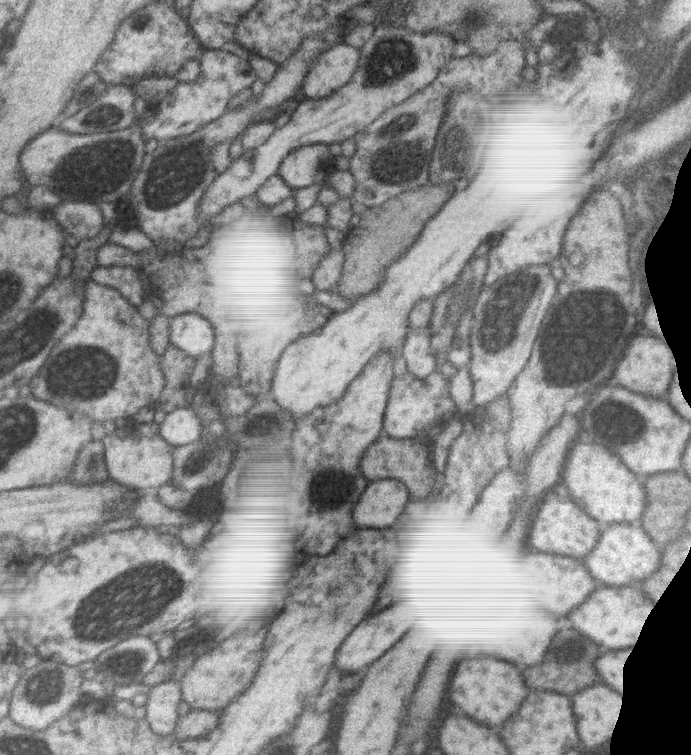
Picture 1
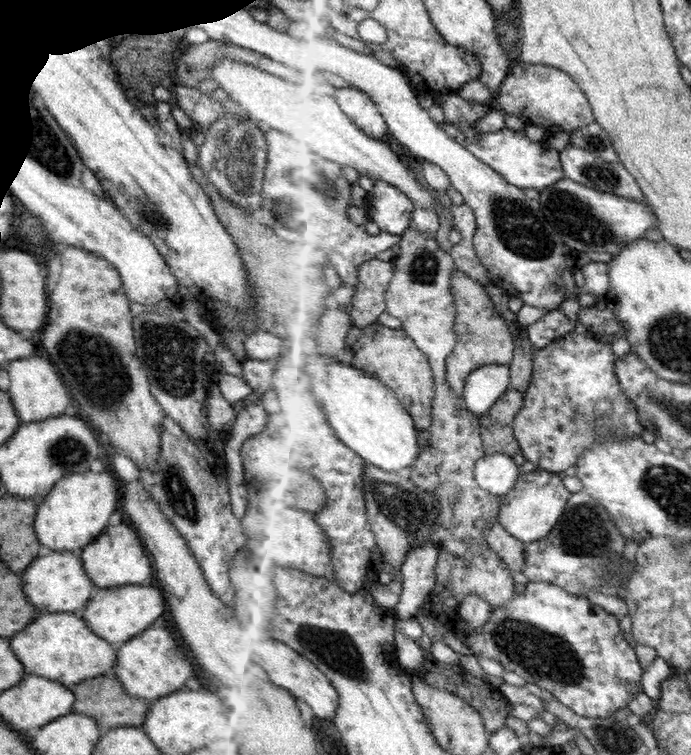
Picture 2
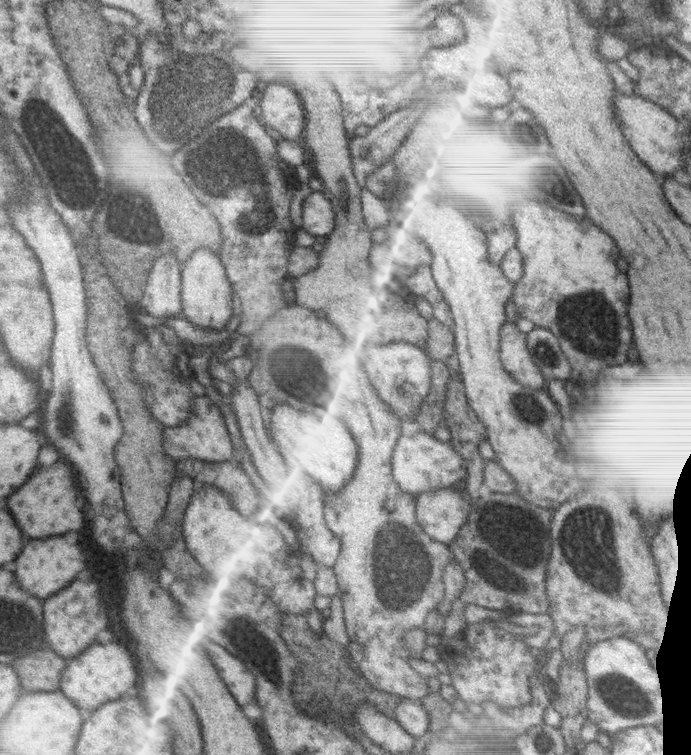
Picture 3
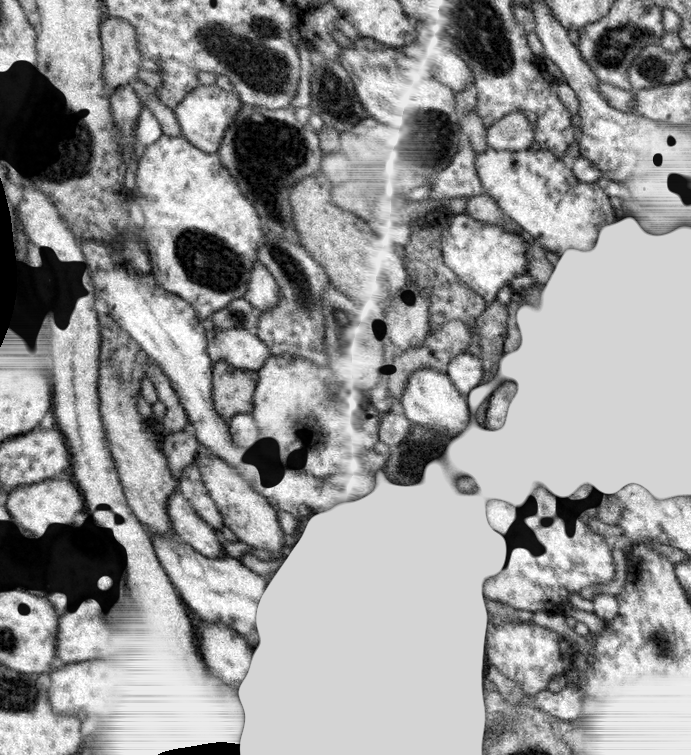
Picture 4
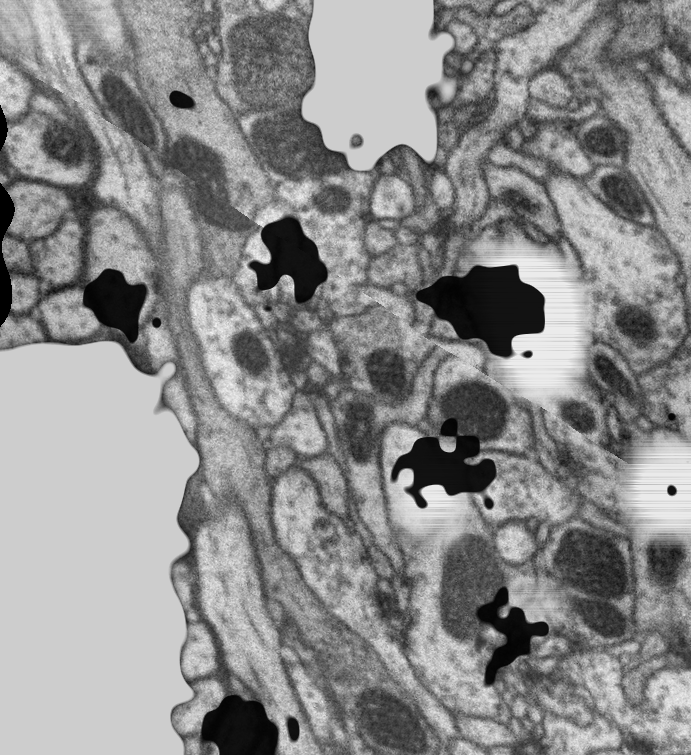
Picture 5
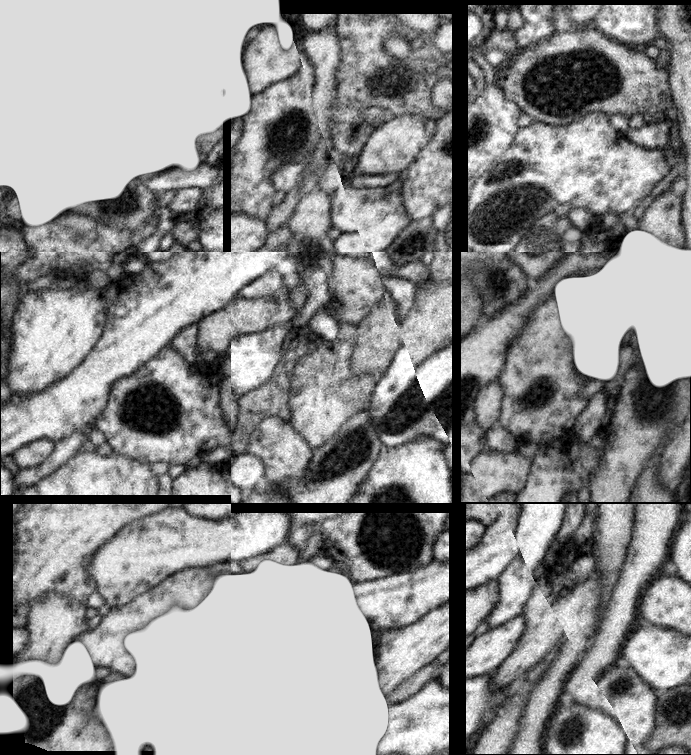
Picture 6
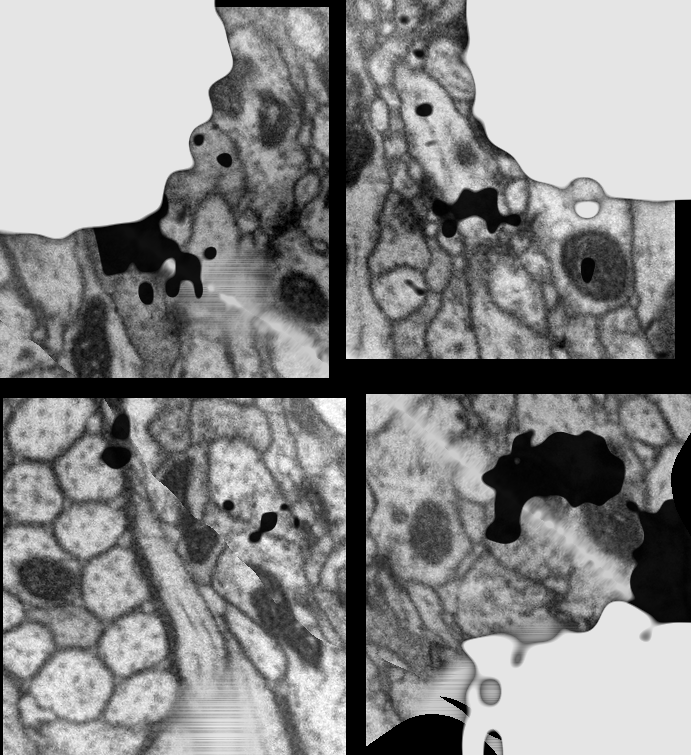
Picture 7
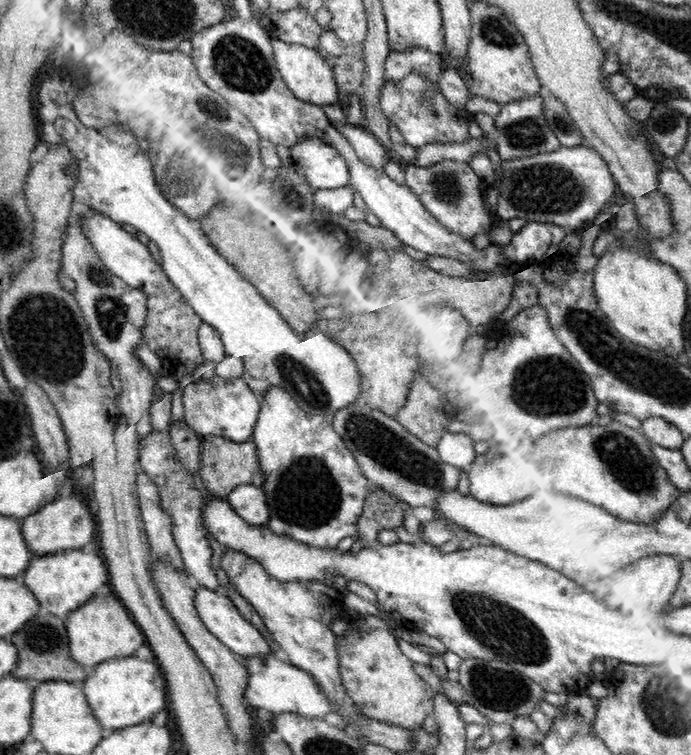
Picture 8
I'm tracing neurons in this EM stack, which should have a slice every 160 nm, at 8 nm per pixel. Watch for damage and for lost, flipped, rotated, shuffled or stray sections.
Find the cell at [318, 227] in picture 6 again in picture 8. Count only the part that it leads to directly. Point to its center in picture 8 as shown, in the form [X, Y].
[369, 150]

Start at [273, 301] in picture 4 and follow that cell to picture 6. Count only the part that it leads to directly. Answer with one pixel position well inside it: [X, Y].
[486, 403]

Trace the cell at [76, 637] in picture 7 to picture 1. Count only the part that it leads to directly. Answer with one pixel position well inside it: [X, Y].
[566, 668]

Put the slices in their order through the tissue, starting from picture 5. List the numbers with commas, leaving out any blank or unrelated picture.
5, 3, 7, 2, 1, 8, 6, 4

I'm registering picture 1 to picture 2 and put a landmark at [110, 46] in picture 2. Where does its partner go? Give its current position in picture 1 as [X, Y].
[587, 9]

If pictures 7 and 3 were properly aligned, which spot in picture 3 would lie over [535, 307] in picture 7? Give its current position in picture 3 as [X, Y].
[538, 379]

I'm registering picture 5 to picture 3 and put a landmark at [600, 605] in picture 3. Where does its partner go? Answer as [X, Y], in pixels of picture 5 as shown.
[668, 631]

